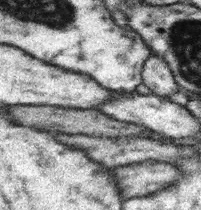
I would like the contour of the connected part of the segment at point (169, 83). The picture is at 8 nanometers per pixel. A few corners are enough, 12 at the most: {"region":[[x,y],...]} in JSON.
{"region":[[152,54],[142,77],[155,95],[183,91],[170,58]]}

